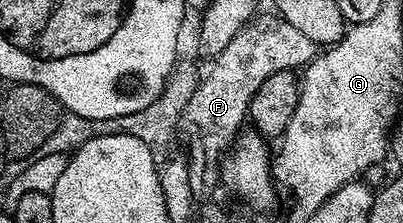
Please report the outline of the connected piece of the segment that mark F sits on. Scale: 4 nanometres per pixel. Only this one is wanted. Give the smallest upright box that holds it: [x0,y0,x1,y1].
[183,21,319,200]

